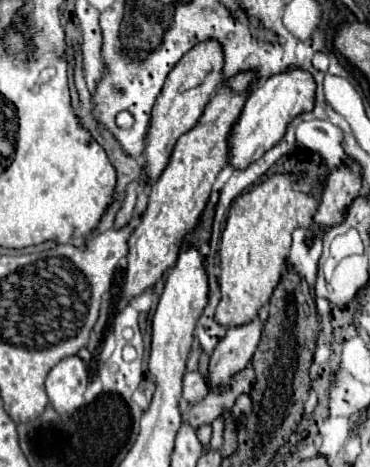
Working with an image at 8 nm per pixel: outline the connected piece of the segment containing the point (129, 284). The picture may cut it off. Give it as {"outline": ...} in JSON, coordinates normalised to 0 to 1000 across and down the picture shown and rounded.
{"outline":[[[676,148],[616,165],[573,203],[530,272],[481,298],[465,336],[449,362],[438,366],[438,383],[427,392],[411,392],[411,409],[405,409],[400,443],[384,460],[384,478],[362,490],[357,507],[346,512],[351,537],[346,537],[346,576],[341,576],[341,610],[335,610],[335,636],[346,645],[384,632],[395,619],[411,619],[422,602],[438,597],[443,580],[476,563],[497,503],[519,495],[519,486],[530,482],[541,456],[562,435],[584,375],[622,345],[616,298],[627,272],[638,268],[659,233],[665,203],[686,186],[692,169],[697,169],[692,152]]]}

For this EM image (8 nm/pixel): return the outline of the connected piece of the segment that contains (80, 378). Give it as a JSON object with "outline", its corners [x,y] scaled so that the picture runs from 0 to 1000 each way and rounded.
{"outline":[[[211,760],[173,764],[124,812],[124,842],[135,867],[157,884],[178,884],[227,867],[227,837],[238,824],[238,794]]]}

